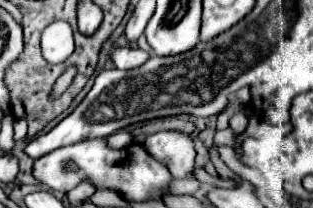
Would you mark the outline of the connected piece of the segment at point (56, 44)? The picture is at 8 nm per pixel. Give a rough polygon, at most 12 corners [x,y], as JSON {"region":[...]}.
{"region":[[55,21],[41,35],[43,57],[63,63],[73,53],[73,31]]}

